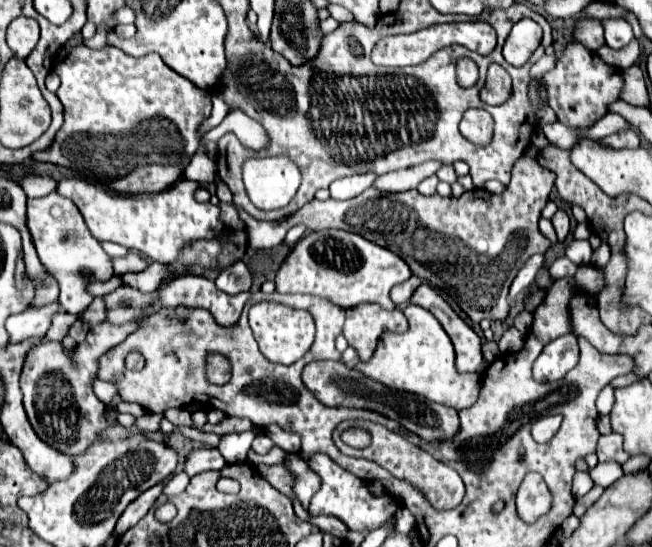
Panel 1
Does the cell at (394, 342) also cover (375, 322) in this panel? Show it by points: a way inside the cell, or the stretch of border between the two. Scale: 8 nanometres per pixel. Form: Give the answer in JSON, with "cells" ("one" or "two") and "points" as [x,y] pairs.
{"cells":"two","points":[[359,361],[368,362],[372,358],[385,328],[394,333],[403,333],[408,330],[409,323],[402,308]]}

